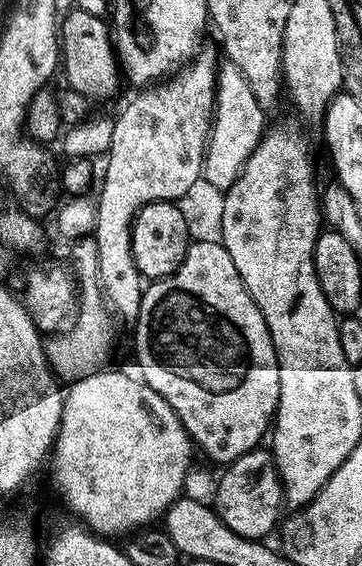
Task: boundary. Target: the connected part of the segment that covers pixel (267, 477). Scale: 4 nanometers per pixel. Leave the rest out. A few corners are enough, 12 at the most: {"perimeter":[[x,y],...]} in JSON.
{"perimeter":[[273,453],[223,470],[212,499],[236,536],[262,540],[283,517]]}

